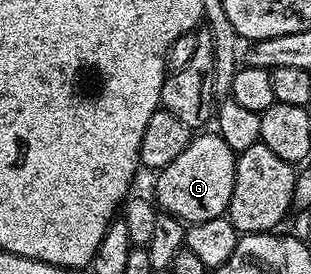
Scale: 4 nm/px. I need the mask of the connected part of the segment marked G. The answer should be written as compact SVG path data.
M207 132L192 136L185 151L181 151L181 155L173 159L173 163L154 174L154 204L162 212L173 215L188 226L224 216L233 195L237 154L231 150L229 143L225 143L225 139L219 137L218 132Z

